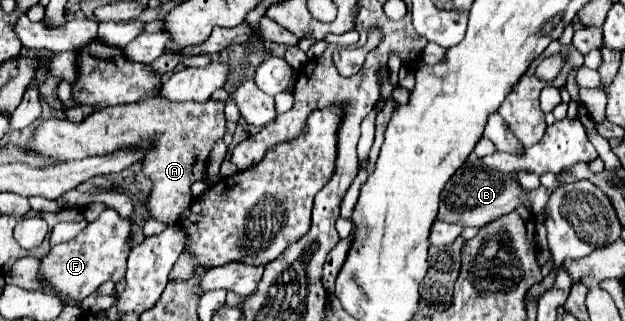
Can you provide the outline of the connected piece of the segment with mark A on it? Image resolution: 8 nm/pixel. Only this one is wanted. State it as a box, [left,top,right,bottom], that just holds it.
[30,94,226,224]

